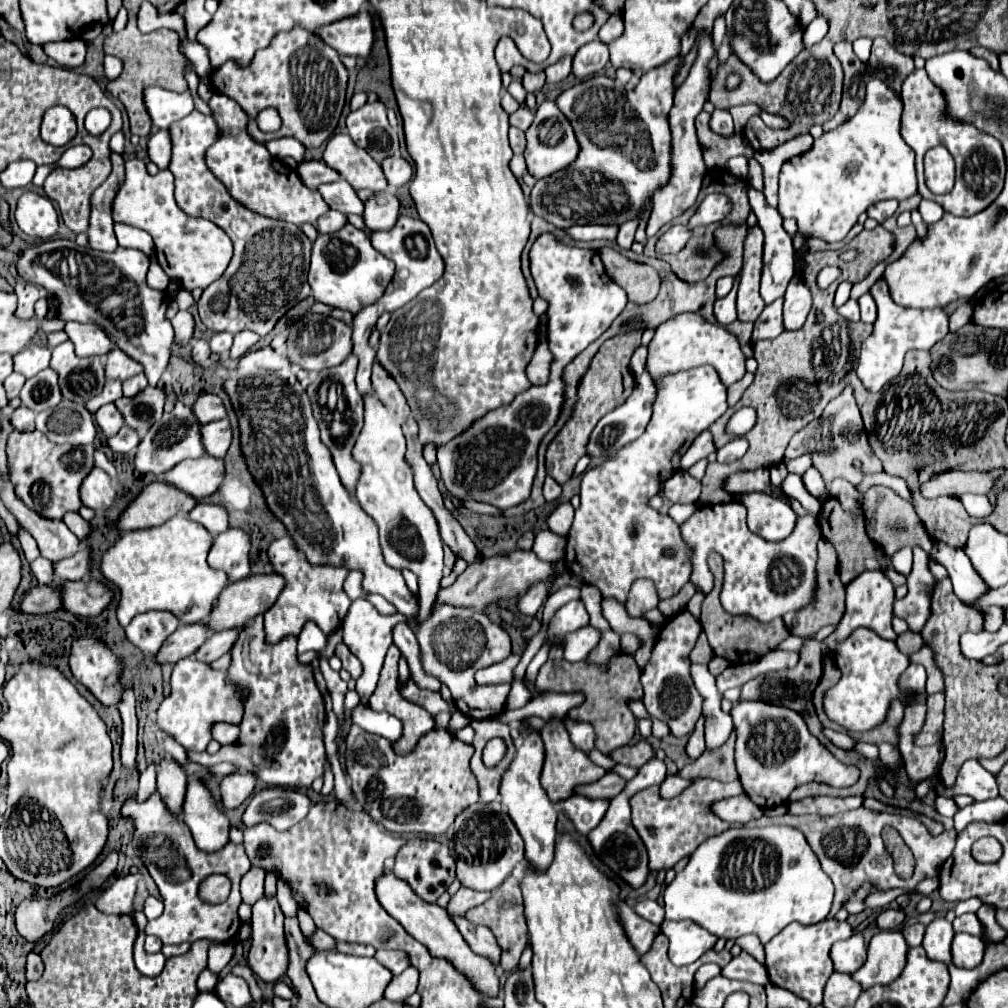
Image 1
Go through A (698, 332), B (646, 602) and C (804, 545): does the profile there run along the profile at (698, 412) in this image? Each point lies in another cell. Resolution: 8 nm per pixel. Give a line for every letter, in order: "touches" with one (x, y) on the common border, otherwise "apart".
A: touches (698, 367)
B: touches (647, 579)
C: touches (690, 550)

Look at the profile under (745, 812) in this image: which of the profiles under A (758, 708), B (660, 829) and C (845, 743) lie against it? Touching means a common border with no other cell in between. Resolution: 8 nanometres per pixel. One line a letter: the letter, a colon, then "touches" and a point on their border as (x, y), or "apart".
A: touches (752, 801)
B: touches (712, 811)
C: apart

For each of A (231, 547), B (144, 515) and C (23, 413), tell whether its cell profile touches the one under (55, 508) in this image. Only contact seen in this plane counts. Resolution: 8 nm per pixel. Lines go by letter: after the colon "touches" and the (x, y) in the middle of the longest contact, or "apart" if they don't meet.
A: apart
B: apart
C: touches (23, 431)

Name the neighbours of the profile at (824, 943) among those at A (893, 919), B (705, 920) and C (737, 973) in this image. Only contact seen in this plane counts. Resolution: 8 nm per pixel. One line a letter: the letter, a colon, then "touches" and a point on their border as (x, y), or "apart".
A: apart
B: touches (799, 923)
C: touches (767, 973)

